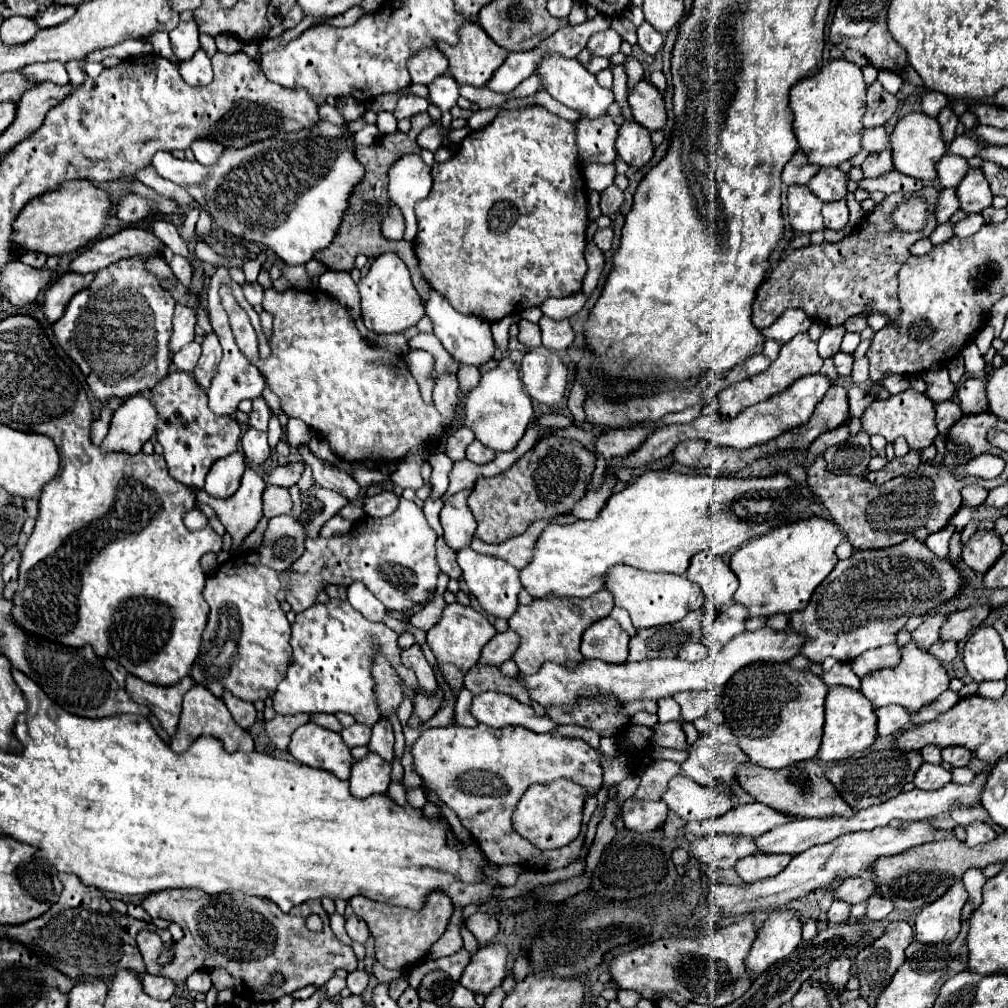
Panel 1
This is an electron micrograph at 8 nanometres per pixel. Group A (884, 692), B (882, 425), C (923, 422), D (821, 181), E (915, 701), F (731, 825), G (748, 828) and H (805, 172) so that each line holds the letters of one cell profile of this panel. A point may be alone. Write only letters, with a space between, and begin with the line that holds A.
A E
B C
D
F G
H

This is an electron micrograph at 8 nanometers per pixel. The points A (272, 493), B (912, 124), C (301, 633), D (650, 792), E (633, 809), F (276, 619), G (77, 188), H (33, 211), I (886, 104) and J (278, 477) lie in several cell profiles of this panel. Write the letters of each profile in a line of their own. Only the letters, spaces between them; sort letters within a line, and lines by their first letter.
A
B
C
D
E
F
G H
I
J

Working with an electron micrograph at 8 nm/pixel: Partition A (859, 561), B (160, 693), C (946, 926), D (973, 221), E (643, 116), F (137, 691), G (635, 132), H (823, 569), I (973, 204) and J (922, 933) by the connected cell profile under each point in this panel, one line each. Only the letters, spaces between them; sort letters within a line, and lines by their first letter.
A
B F
C J
D
E
G
H
I

